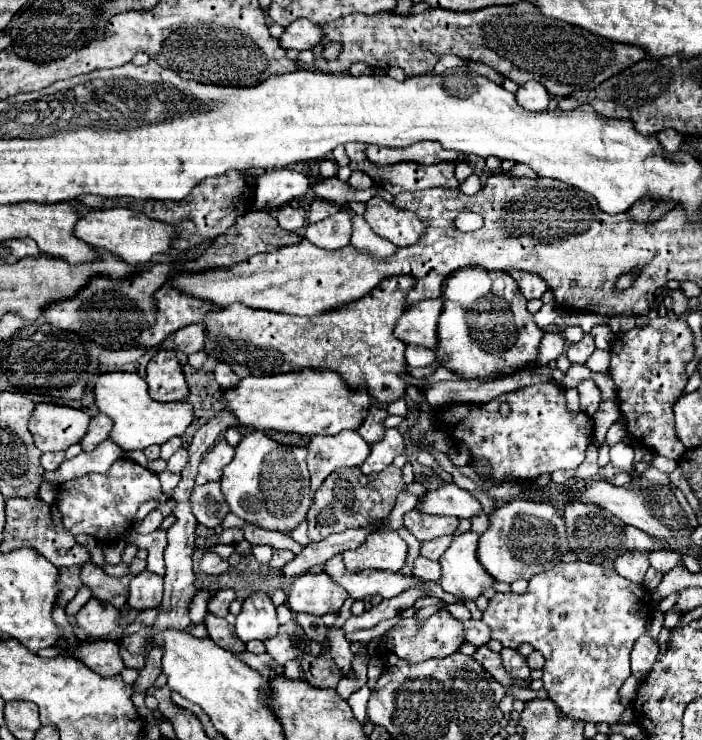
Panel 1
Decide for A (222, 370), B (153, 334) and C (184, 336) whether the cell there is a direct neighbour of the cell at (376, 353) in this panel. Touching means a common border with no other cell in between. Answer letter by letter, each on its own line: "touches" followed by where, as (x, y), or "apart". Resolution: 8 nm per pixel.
A: touches (231, 368)
B: touches (207, 313)
C: touches (205, 335)

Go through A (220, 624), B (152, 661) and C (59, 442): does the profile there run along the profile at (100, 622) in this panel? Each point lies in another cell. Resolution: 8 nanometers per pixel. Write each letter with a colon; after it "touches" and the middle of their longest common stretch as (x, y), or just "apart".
A: apart
B: apart
C: apart

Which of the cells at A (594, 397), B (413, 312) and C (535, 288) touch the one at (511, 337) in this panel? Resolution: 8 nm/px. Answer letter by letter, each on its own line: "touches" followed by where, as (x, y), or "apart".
A: apart
B: touches (438, 323)
C: touches (517, 285)

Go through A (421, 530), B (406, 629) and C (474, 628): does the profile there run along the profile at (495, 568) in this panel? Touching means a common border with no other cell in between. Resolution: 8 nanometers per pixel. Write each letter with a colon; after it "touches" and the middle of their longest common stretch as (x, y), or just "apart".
A: apart
B: apart
C: apart

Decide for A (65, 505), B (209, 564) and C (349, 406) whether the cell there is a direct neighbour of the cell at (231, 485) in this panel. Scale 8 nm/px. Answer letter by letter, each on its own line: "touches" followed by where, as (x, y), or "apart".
A: apart
B: apart
C: touches (256, 430)

